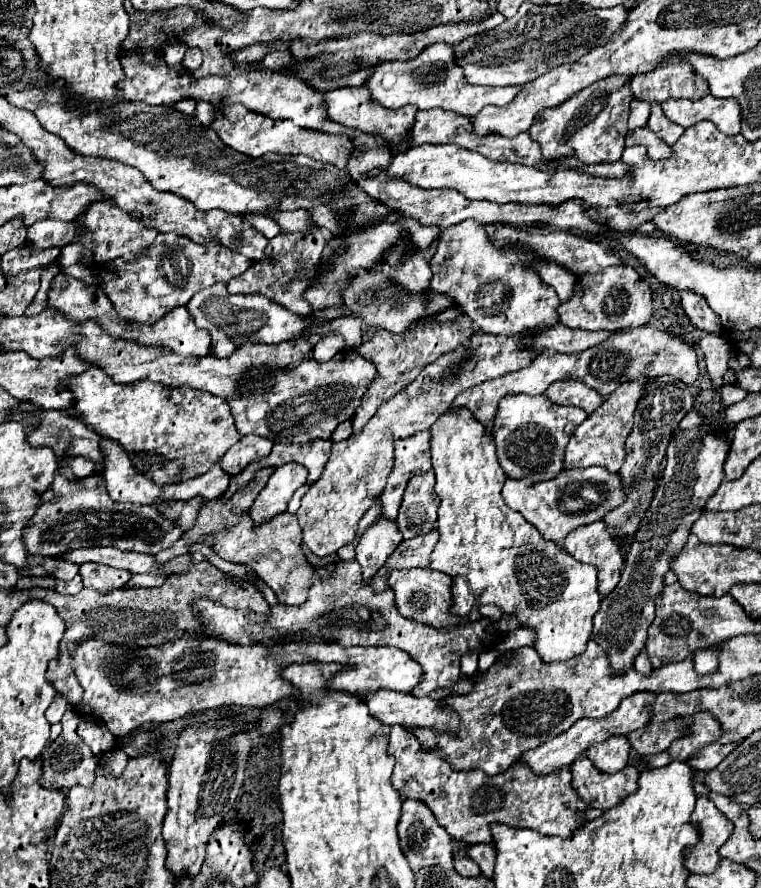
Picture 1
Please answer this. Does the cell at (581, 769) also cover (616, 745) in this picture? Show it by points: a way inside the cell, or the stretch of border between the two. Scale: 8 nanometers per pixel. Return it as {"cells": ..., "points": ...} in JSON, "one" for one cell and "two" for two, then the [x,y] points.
{"cells":"two","points":[[585,756],[596,765],[596,768],[598,770],[603,770],[605,773],[614,773],[620,771],[622,770],[622,768],[625,768],[628,765]]}

